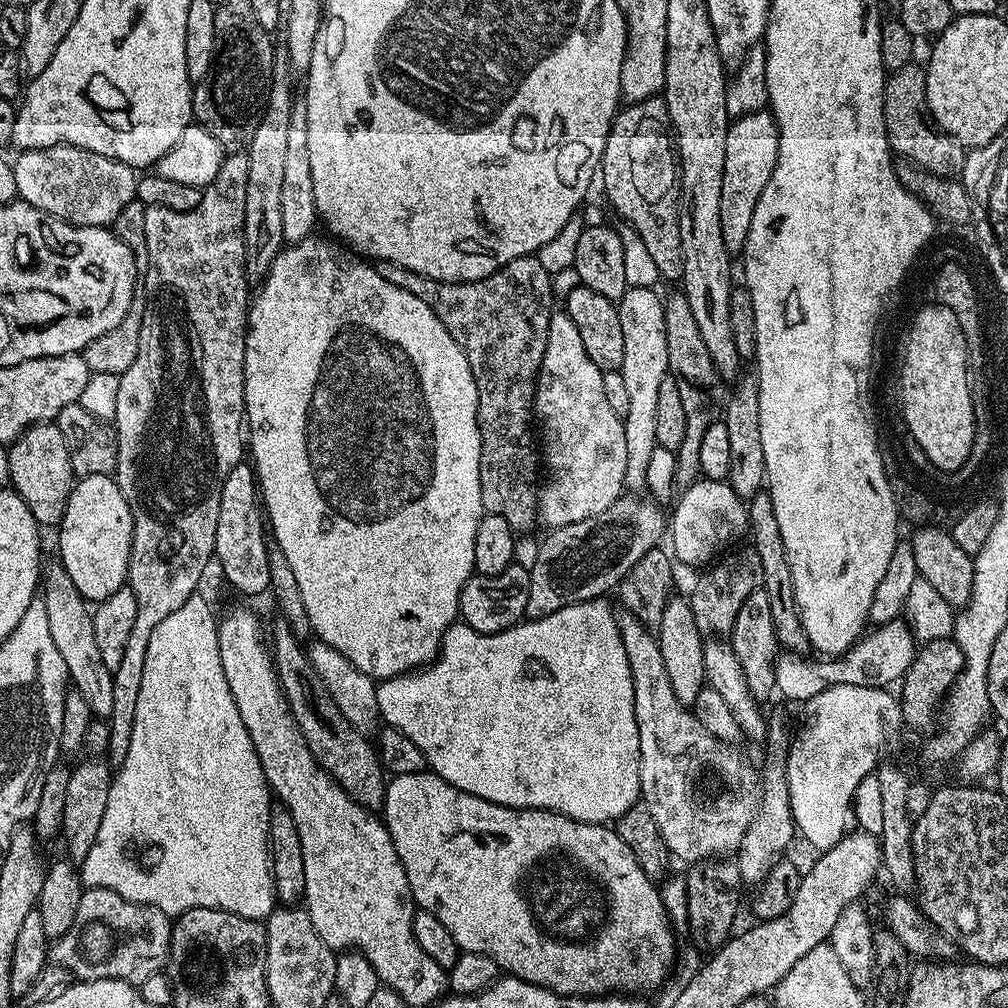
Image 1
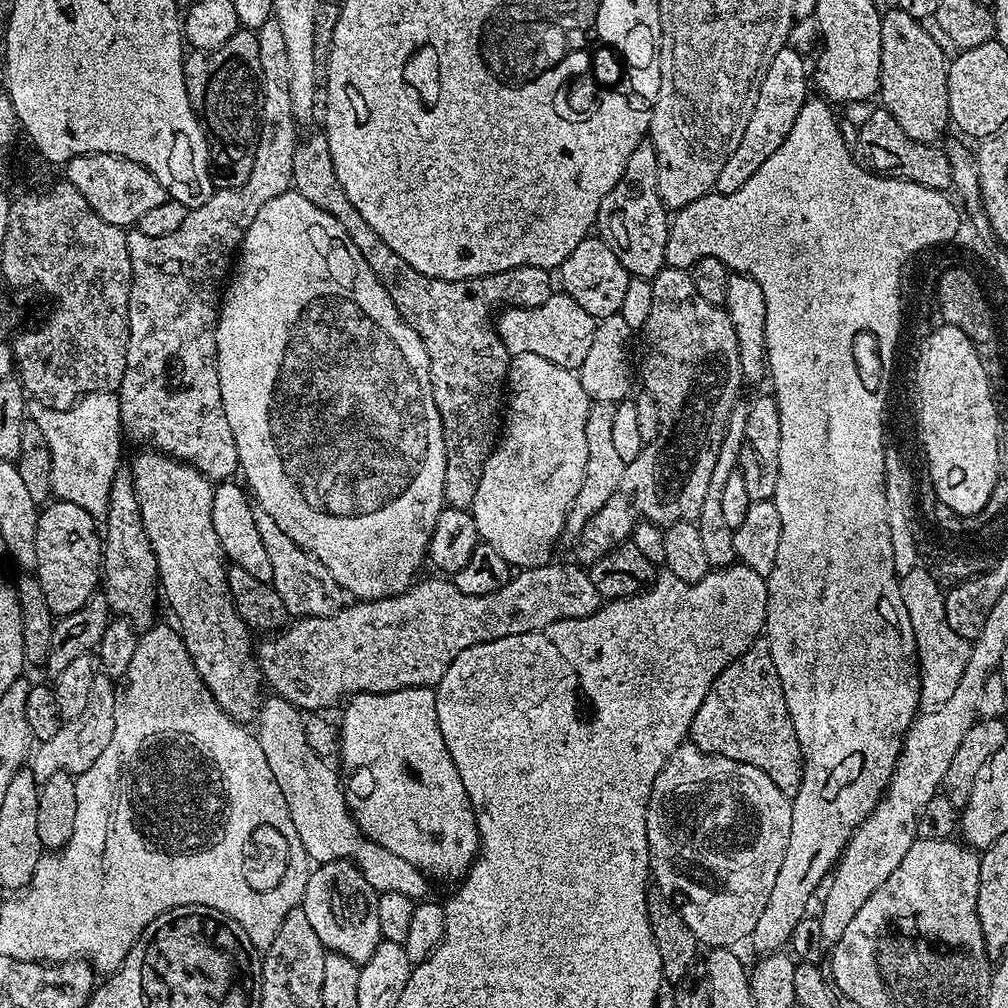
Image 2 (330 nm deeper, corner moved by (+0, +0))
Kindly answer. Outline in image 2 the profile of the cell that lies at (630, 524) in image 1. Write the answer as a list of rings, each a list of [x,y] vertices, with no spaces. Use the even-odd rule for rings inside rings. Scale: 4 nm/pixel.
[[[665,266],[660,269],[657,276],[651,277],[650,281],[653,288],[653,308],[650,310],[650,316],[642,329],[644,344],[648,349],[644,352],[644,365],[641,368],[639,365],[638,376],[639,379],[640,376],[644,379],[644,384],[642,384],[643,391],[649,392],[654,398],[654,402],[658,402],[658,414],[660,415],[658,438],[654,438],[654,442],[645,444],[644,449],[638,454],[638,458],[634,458],[634,462],[624,465],[620,489],[614,494],[610,494],[610,499],[606,501],[606,506],[602,506],[602,510],[598,510],[593,516],[587,517],[583,521],[584,529],[577,534],[576,545],[573,546],[572,552],[577,556],[573,557],[584,566],[591,566],[598,558],[602,558],[610,550],[614,550],[616,545],[625,543],[631,537],[633,528],[636,527],[641,518],[646,518],[647,523],[661,526],[677,524],[679,520],[691,520],[695,522],[699,518],[700,511],[702,510],[702,502],[706,502],[706,490],[710,486],[710,474],[714,470],[714,462],[718,462],[718,450],[722,446],[722,438],[726,434],[728,419],[732,413],[732,407],[738,402],[739,396],[736,395],[739,394],[740,384],[742,385],[742,381],[744,380],[744,375],[738,362],[738,337],[734,335],[734,326],[730,322],[728,313],[721,305],[706,302],[706,298],[702,298],[702,294],[698,294],[698,290],[694,290],[691,271]]]

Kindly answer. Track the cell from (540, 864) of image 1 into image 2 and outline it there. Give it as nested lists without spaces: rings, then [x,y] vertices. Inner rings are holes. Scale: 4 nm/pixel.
[[[403,688],[397,692],[363,692],[361,696],[351,697],[346,707],[348,709],[345,710],[344,722],[342,721],[342,759],[344,758],[345,766],[353,772],[353,776],[346,780],[346,795],[348,808],[354,813],[357,824],[368,839],[398,854],[398,858],[406,858],[406,862],[423,870],[429,877],[437,876],[440,880],[457,879],[456,881],[459,881],[471,868],[472,861],[476,859],[480,851],[480,834],[476,830],[476,812],[472,808],[468,791],[466,786],[462,786],[458,766],[454,766],[454,758],[450,758],[450,750],[446,750],[446,738],[442,738],[442,730],[438,726],[435,691],[432,688]],[[444,836],[448,836],[449,842],[452,843],[448,856],[444,856]]]

